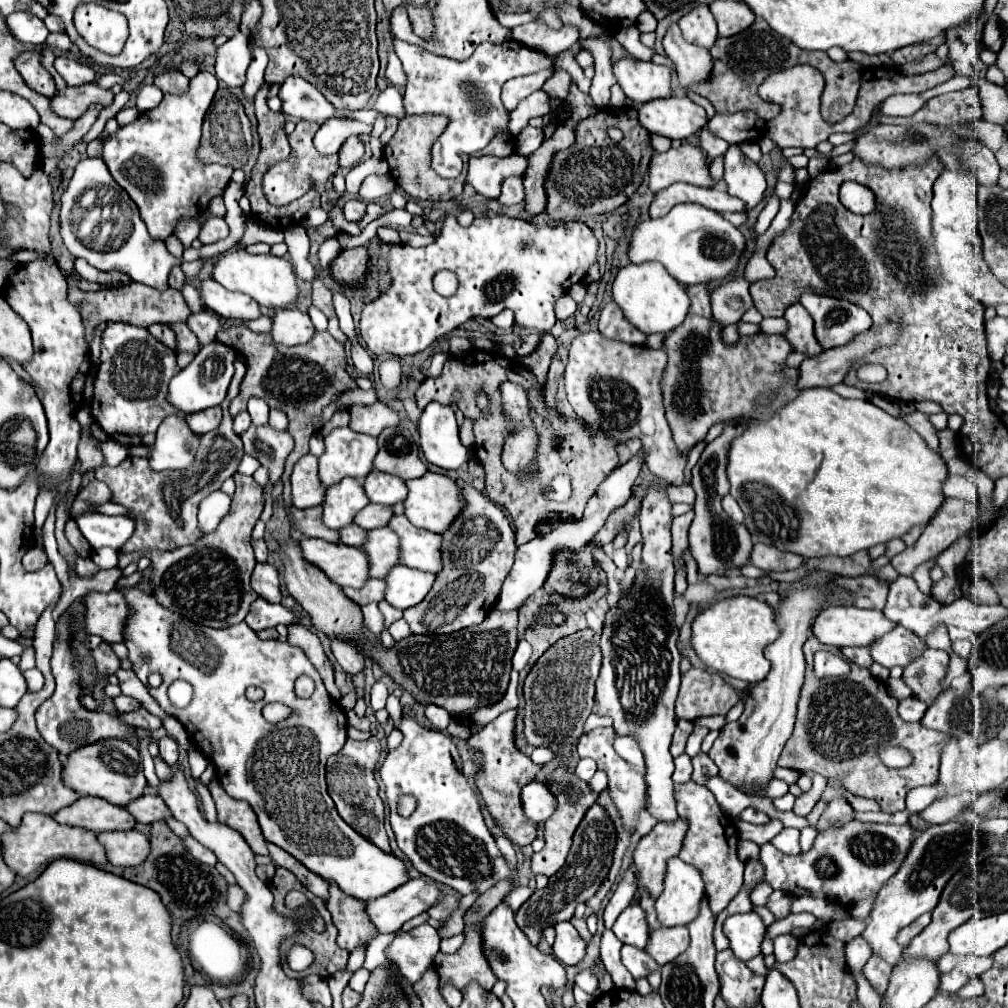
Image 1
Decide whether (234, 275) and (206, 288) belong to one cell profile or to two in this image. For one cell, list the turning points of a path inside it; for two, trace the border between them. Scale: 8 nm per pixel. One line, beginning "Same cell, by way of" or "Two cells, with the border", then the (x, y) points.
Two cells, with the border (212, 277), (228, 290), (243, 292), (251, 296), (261, 307)

